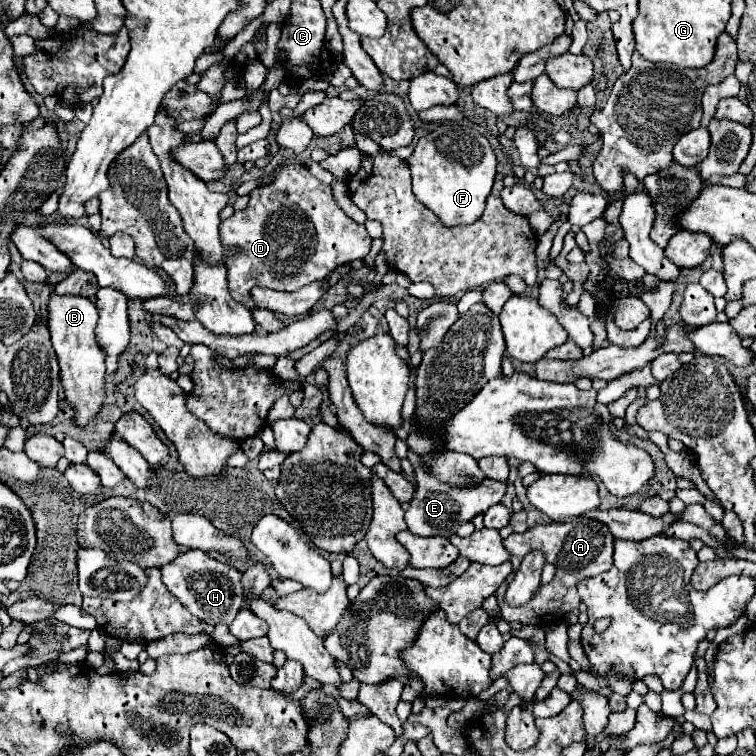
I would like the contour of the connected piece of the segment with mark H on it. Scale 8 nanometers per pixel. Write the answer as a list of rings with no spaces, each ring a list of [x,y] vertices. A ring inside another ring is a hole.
[[[190,549],[178,555],[172,563],[164,565],[162,581],[166,589],[182,601],[182,605],[196,615],[198,619],[212,623],[212,625],[230,625],[232,619],[238,615],[244,603],[244,589],[242,589],[242,573],[228,563],[212,559],[208,553],[200,549]]]

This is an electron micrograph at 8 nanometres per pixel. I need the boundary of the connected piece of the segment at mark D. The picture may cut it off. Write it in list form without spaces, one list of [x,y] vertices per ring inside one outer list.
[[[292,163],[276,169],[274,183],[266,187],[256,187],[250,193],[248,207],[236,211],[230,219],[220,223],[220,241],[224,241],[224,251],[236,249],[234,255],[226,257],[228,269],[228,291],[232,299],[240,305],[252,309],[250,287],[262,285],[274,291],[294,293],[300,287],[328,277],[336,267],[352,263],[354,259],[364,259],[370,251],[372,237],[366,233],[364,225],[354,223],[334,201],[330,185],[322,185],[304,165]]]

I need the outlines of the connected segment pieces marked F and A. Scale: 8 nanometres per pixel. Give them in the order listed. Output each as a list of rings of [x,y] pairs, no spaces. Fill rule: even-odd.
[[[468,119],[440,125],[418,139],[408,165],[416,199],[428,207],[444,227],[468,225],[480,219],[494,183],[496,157],[478,125],[472,125]]]
[[[586,517],[568,521],[568,523],[550,523],[550,525],[536,525],[524,533],[512,533],[508,539],[504,539],[504,547],[510,553],[512,567],[518,569],[524,555],[538,549],[546,555],[546,561],[556,567],[556,575],[548,585],[540,585],[534,597],[520,605],[510,607],[504,603],[504,591],[508,583],[502,583],[502,587],[496,591],[498,605],[502,611],[504,621],[520,621],[522,625],[552,625],[558,623],[566,613],[578,607],[580,597],[576,591],[576,583],[584,577],[600,575],[612,567],[612,553],[614,553],[614,537],[608,531],[604,523],[590,521]]]

